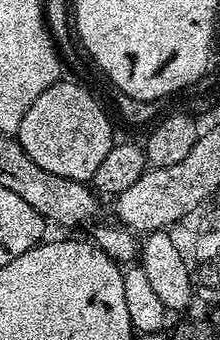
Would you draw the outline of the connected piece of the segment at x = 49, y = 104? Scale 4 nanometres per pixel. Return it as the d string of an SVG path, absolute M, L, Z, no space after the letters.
M60 79L53 87L37 95L33 107L25 111L17 134L19 146L37 163L53 175L65 175L65 179L90 182L97 167L109 155L113 144L111 121L99 101L87 89L82 89L75 81Z

